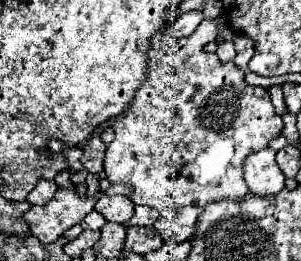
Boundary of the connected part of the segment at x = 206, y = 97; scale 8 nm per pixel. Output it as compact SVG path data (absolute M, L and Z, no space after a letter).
M204 18L192 36L174 38L166 30L160 30L150 40L148 78L136 92L136 98L128 110L116 118L116 138L106 146L104 172L108 182L124 182L132 188L128 196L134 204L144 204L158 210L154 228L164 242L184 242L196 232L198 216L206 204L218 200L244 200L248 188L244 188L242 164L244 160L270 146L282 132L282 118L276 116L270 92L266 88L250 86L244 80L244 72L234 62L220 62L216 52L206 52L202 46L218 36L214 19Z

